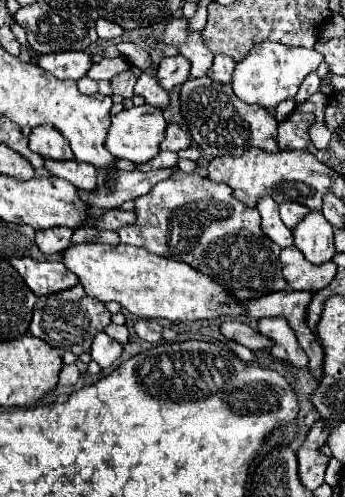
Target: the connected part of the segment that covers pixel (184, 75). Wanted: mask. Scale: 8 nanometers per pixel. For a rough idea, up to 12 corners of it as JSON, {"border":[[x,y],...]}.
{"border":[[165,57],[157,83],[165,91],[189,79],[185,57]]}

